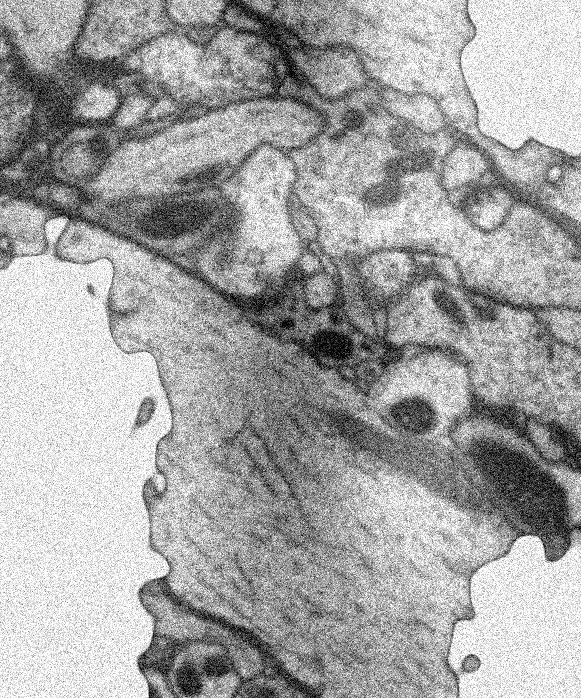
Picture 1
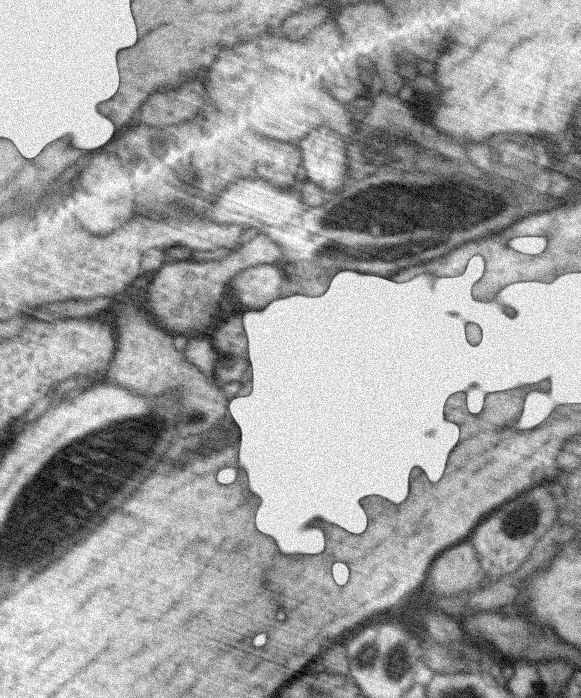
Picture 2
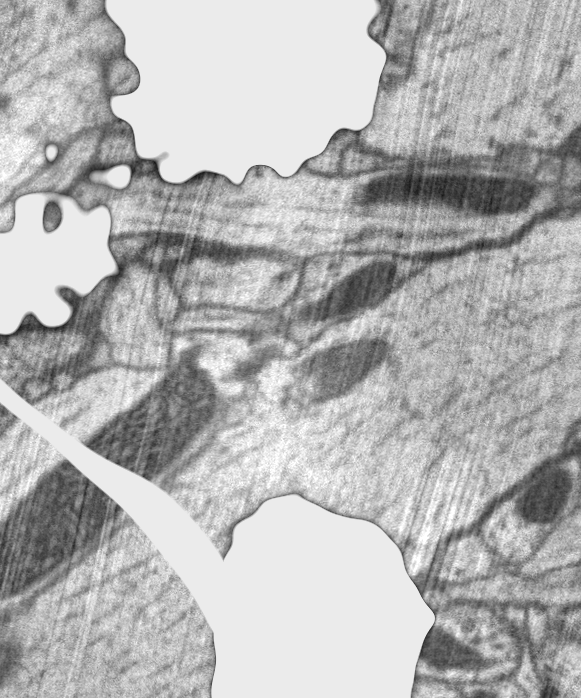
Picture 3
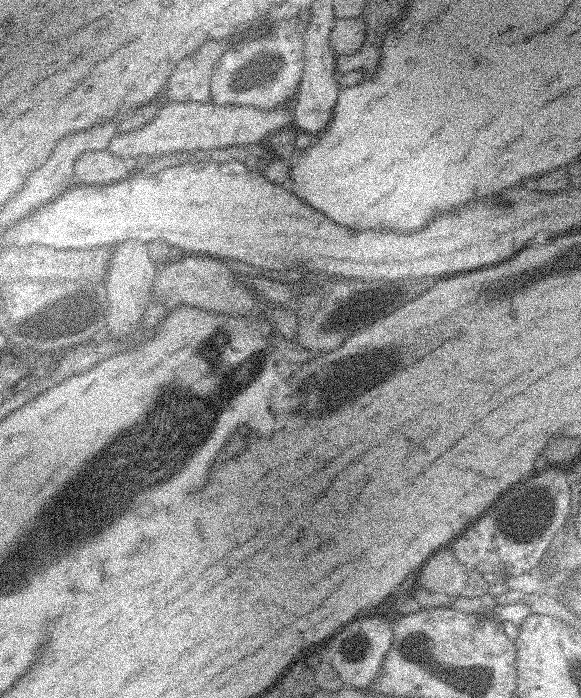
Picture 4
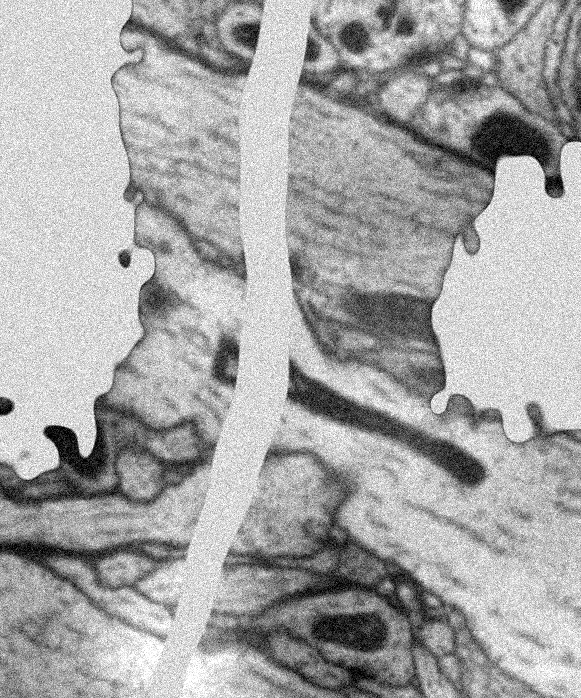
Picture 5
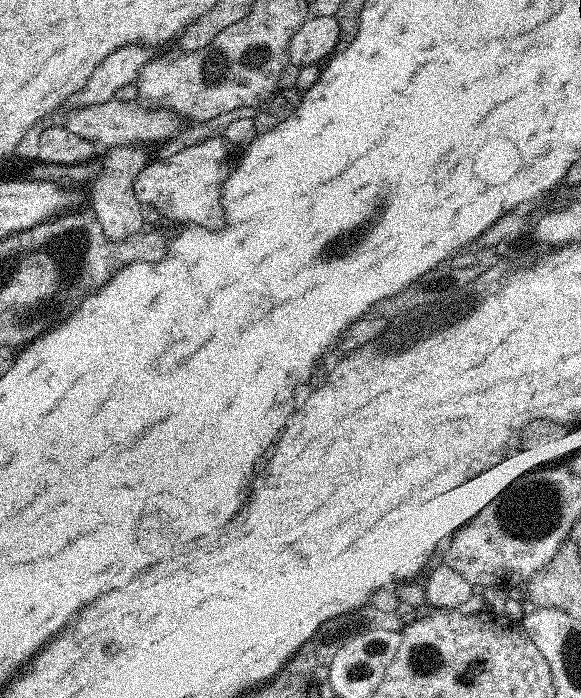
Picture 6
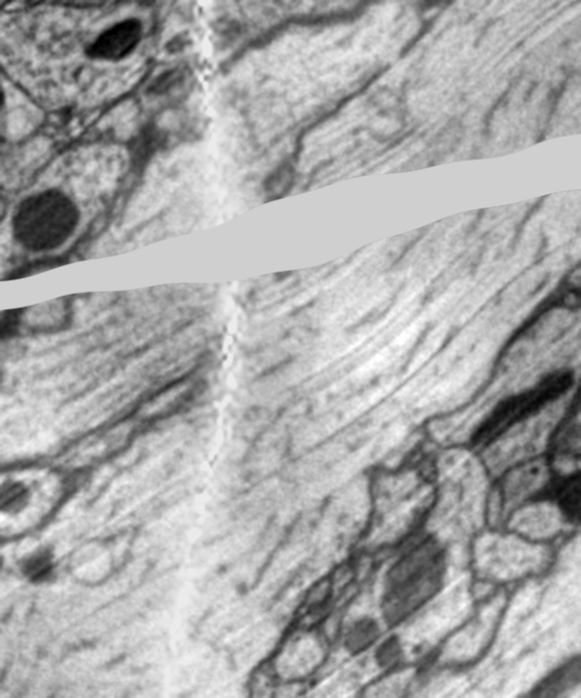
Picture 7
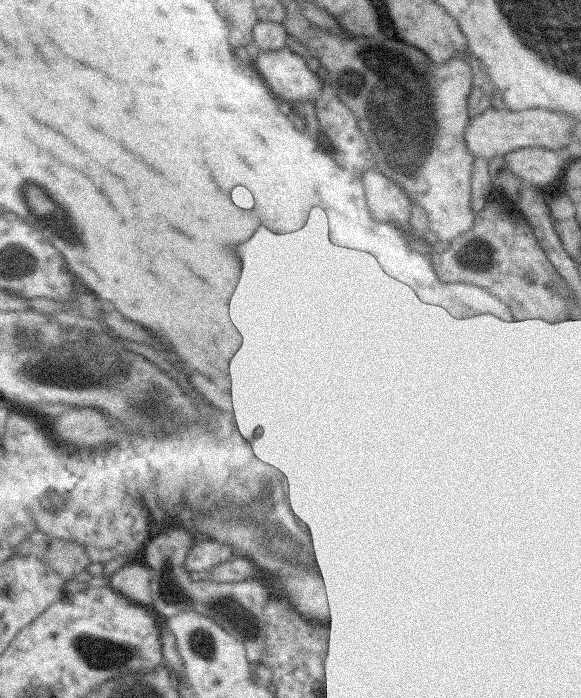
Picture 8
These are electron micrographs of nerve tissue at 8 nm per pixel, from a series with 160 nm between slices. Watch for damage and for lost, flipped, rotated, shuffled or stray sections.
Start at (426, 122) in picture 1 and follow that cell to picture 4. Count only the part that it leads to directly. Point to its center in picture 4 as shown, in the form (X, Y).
(192, 80)

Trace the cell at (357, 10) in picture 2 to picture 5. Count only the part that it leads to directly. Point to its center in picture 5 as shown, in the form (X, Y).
(440, 638)

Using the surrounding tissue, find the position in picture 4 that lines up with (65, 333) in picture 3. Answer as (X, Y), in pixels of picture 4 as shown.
(60, 338)

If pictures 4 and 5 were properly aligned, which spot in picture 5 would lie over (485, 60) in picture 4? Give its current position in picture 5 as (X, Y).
(570, 585)

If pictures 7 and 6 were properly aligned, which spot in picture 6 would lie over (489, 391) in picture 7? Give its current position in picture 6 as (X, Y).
(84, 270)

